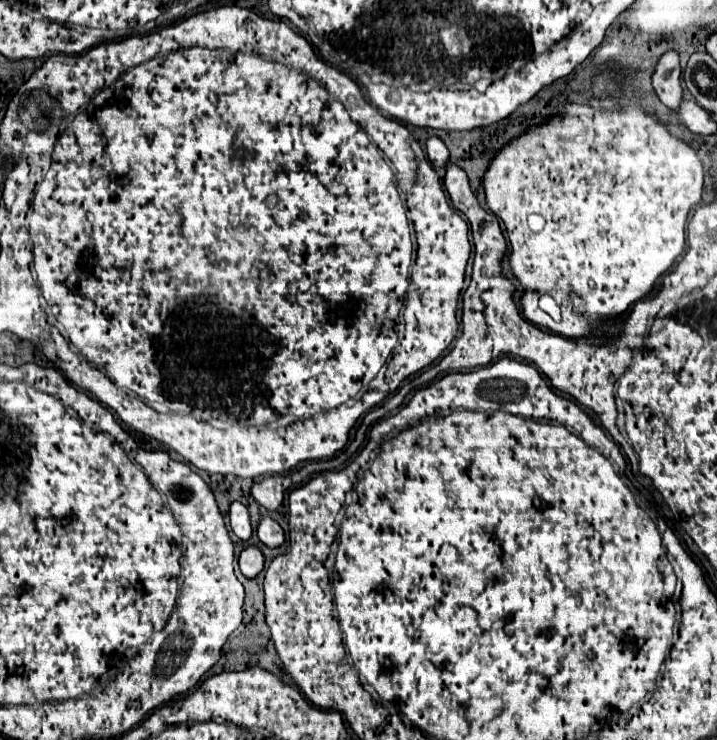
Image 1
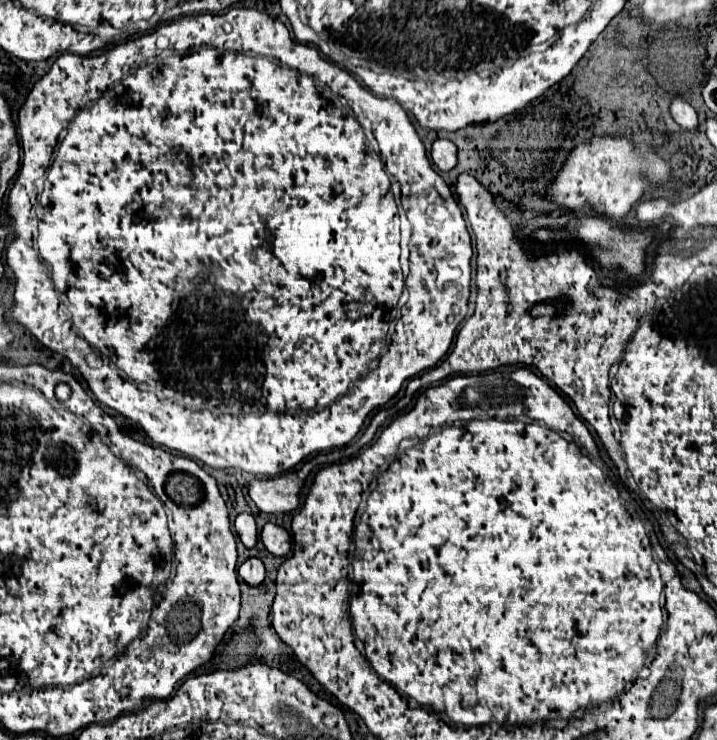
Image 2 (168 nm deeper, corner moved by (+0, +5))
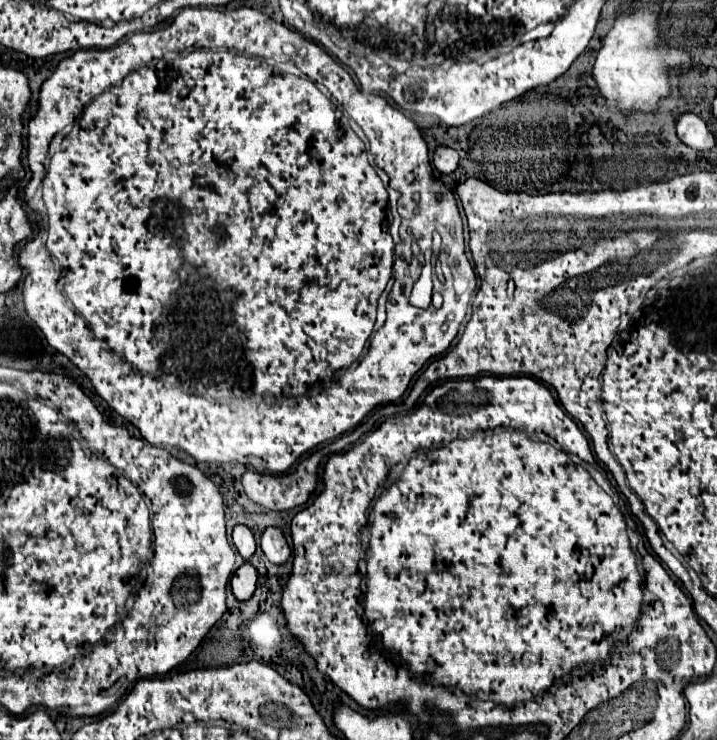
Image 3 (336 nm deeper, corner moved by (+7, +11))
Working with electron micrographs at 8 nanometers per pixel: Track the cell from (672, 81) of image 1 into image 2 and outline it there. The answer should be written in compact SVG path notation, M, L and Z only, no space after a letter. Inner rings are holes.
M674 96L670 100L670 114L672 118L686 130L696 130L698 128L698 116L696 110L680 96Z

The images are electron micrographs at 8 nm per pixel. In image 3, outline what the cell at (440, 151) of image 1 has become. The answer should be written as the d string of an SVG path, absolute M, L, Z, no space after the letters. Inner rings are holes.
M439 146L433 154L433 164L441 174L453 174L459 168L459 154L453 148Z

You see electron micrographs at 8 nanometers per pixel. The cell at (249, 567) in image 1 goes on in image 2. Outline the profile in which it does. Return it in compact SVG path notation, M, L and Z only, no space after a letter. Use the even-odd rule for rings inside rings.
M248 558L248 560L242 562L238 574L240 574L240 578L242 578L244 582L248 582L250 586L258 586L258 584L262 584L266 572L264 572L264 564L262 564L260 558Z

